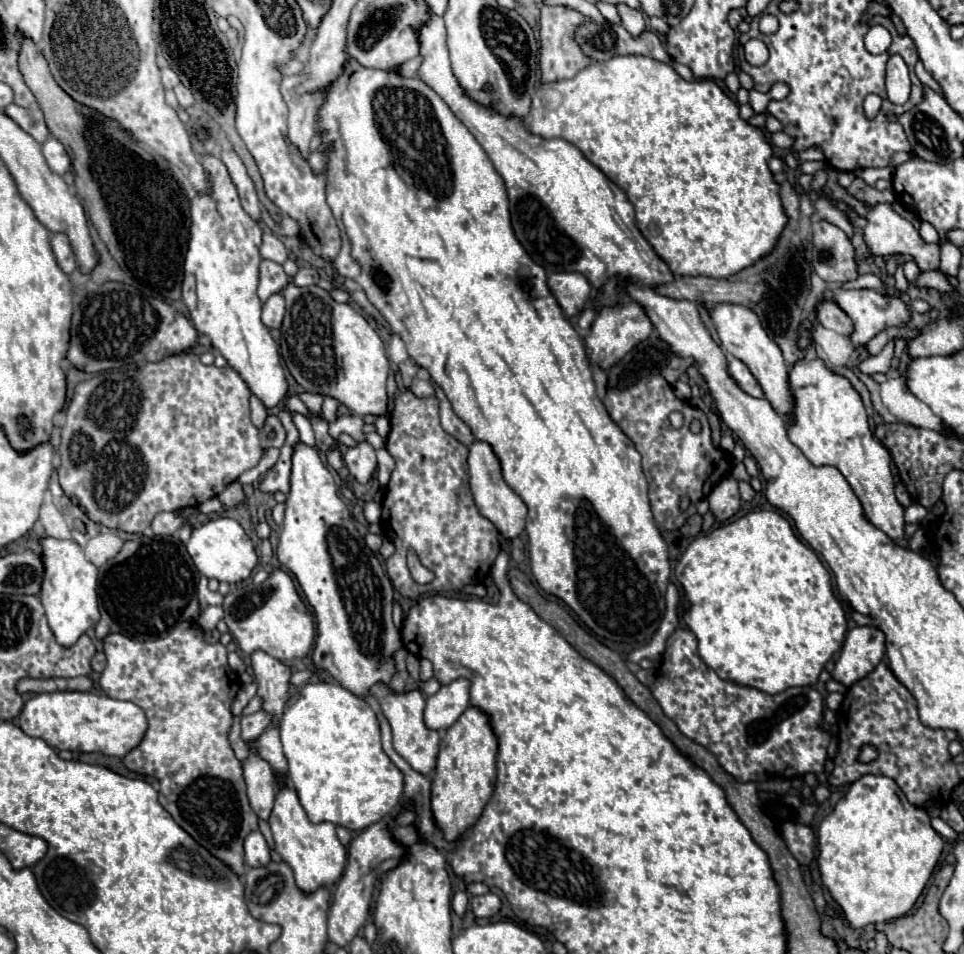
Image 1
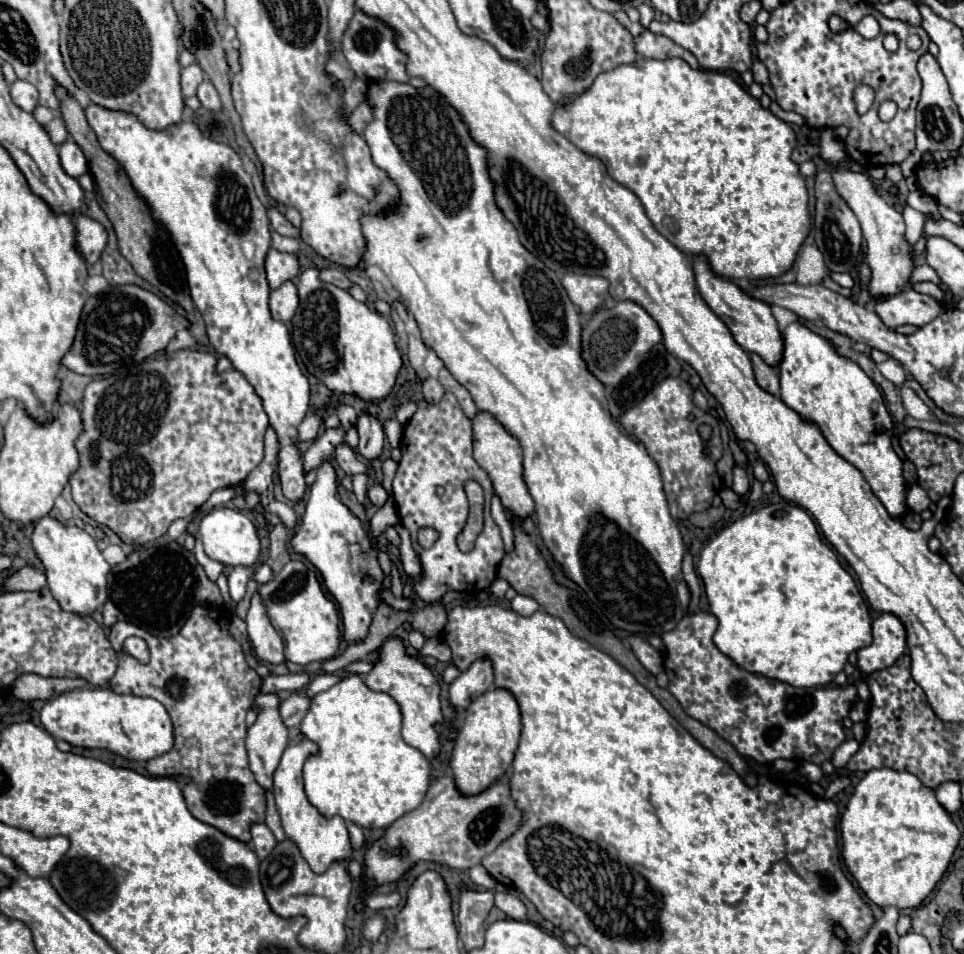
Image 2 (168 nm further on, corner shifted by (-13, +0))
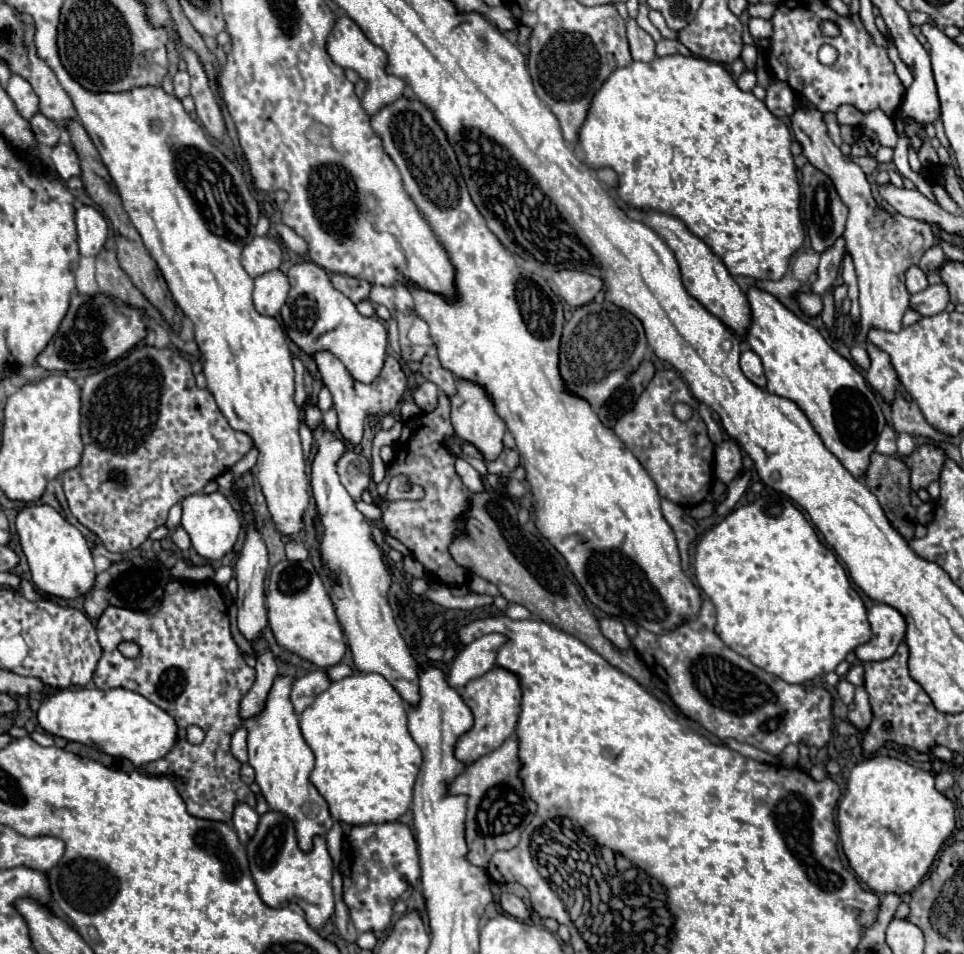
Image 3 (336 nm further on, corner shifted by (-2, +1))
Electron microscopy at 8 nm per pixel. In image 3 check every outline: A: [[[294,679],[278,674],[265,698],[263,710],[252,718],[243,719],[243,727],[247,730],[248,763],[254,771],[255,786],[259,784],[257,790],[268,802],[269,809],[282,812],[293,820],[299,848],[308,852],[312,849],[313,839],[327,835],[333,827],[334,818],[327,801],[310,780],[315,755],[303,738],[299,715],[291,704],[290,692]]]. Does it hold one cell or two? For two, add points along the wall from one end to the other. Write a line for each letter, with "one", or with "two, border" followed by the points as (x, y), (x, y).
A: one

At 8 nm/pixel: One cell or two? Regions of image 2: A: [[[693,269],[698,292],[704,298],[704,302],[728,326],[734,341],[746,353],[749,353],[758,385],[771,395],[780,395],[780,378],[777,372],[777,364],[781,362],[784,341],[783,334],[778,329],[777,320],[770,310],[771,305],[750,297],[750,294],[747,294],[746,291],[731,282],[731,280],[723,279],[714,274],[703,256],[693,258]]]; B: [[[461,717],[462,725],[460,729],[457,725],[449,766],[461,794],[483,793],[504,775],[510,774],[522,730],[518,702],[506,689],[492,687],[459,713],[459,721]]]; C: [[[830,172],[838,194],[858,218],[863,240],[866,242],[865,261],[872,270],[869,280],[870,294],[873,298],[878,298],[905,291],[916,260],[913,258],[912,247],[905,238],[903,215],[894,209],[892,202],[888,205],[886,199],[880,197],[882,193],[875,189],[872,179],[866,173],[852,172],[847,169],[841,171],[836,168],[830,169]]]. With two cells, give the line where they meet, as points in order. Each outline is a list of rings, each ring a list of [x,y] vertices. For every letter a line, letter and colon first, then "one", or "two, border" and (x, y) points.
A: two, border (749, 354), (753, 352), (759, 355), (768, 364), (776, 368)
B: one
C: one

